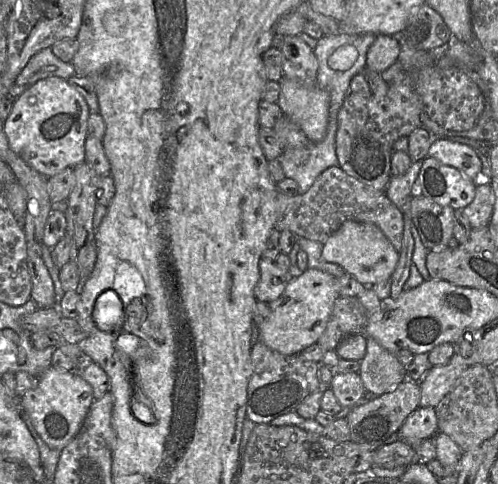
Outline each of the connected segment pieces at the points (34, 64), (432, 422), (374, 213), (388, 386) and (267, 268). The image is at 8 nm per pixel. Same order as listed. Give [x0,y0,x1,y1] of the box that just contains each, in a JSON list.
[[14,48,75,86],[398,406,438,445],[275,165,404,253],[359,337,406,397],[254,257,295,303]]

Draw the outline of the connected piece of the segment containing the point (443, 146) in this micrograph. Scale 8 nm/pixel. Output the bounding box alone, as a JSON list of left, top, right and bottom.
[428,138,482,180]

